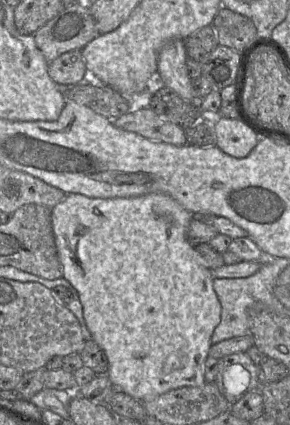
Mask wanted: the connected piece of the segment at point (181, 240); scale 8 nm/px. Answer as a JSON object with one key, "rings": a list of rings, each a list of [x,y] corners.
{"rings":[[[70,193],[51,209],[51,216],[58,255],[63,266],[63,277],[74,286],[79,294],[86,325],[93,340],[103,350],[107,358],[107,376],[116,390],[143,402],[170,390],[205,386],[207,384],[204,378],[205,362],[212,346],[212,334],[221,321],[221,304],[214,291],[212,271],[202,264],[202,260],[196,253],[196,248],[187,237],[193,214],[164,193],[150,193],[128,198],[92,198]]]}

